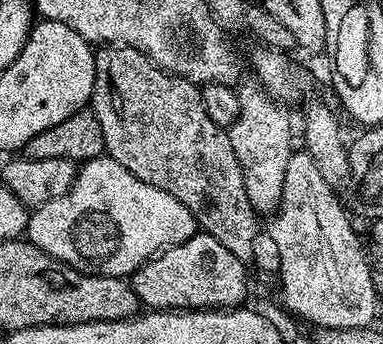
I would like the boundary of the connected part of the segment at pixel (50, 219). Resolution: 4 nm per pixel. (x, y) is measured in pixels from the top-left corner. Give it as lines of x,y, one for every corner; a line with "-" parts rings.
103,156
81,163
75,173
72,188
62,196
37,207
29,215
24,234
33,246
43,250
48,257
71,266
79,274
126,278
159,252
188,240
198,229
199,224
192,212
188,212
180,200
152,184
144,184
132,176
128,168
116,164
116,160
109,156

